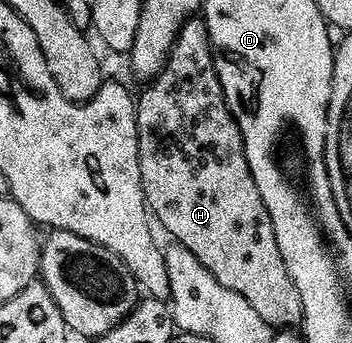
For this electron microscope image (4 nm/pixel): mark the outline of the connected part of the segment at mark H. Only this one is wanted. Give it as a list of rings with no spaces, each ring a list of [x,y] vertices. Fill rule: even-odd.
[[[191,16],[183,23],[166,64],[143,89],[146,90],[136,97],[138,162],[142,194],[146,196],[146,207],[153,220],[157,224],[159,221],[177,244],[188,247],[224,287],[244,295],[264,323],[272,327],[301,326],[300,291],[296,291],[296,283],[292,283],[292,275],[288,275],[280,247],[276,247],[276,231],[272,231],[272,219],[264,207],[264,199],[260,199],[244,155],[240,127],[222,97],[206,23],[201,16]]]

